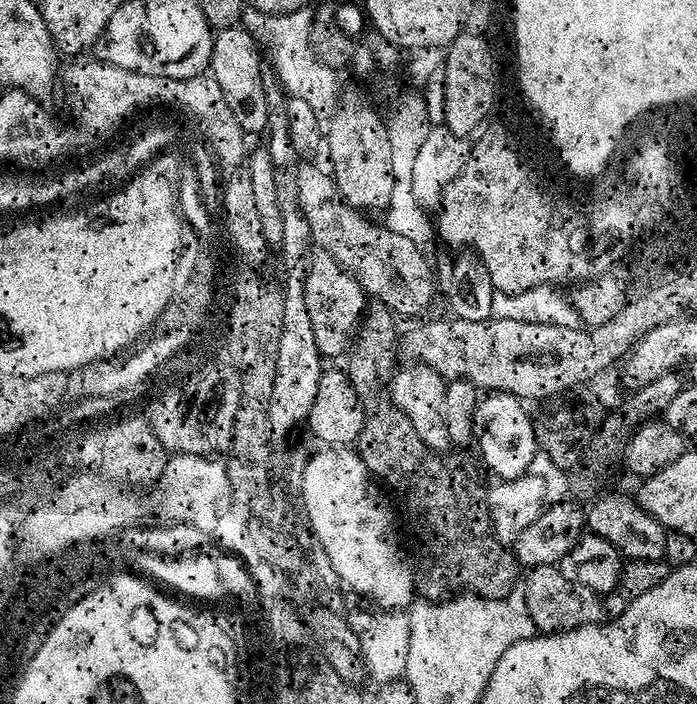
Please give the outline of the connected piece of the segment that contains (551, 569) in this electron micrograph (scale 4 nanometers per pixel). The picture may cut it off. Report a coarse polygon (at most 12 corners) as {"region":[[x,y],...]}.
{"region":[[555,564],[527,569],[524,611],[540,634],[599,624],[598,593]]}

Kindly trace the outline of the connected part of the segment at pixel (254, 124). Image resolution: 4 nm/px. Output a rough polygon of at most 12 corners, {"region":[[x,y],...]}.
{"region":[[244,26],[212,37],[210,74],[246,134],[267,129],[261,45]]}

